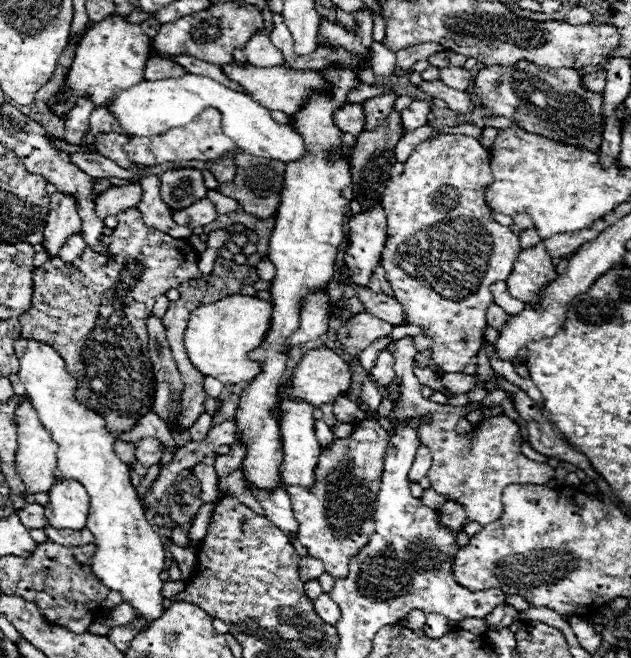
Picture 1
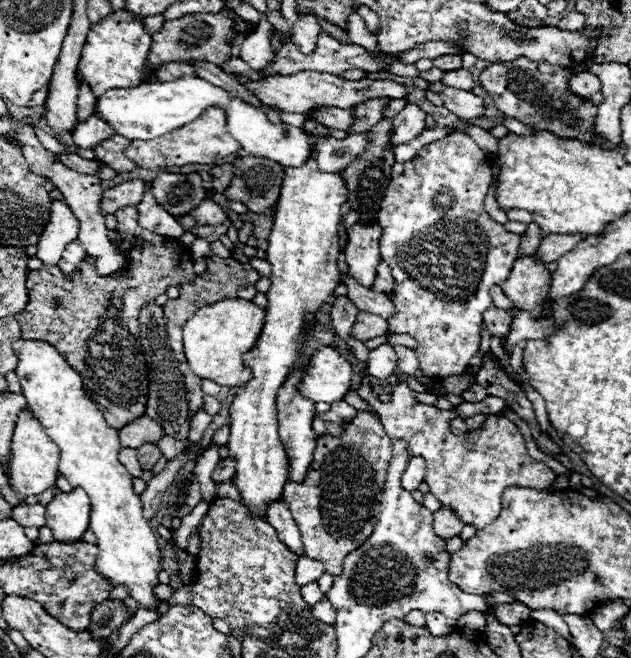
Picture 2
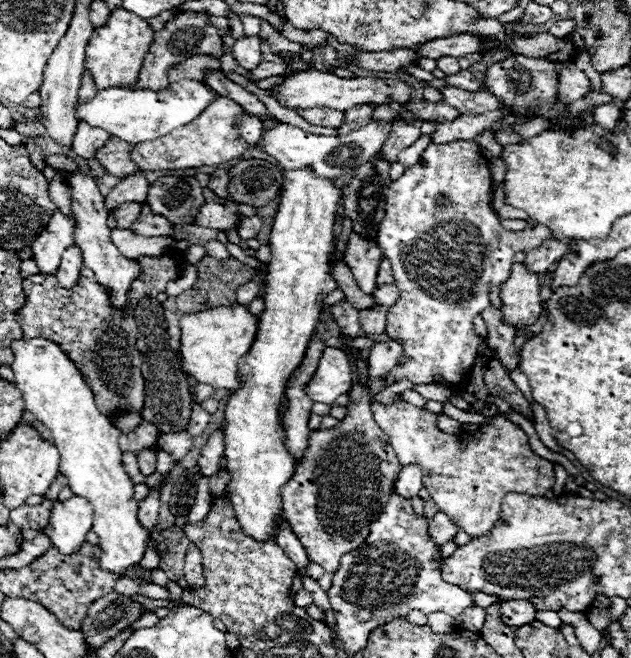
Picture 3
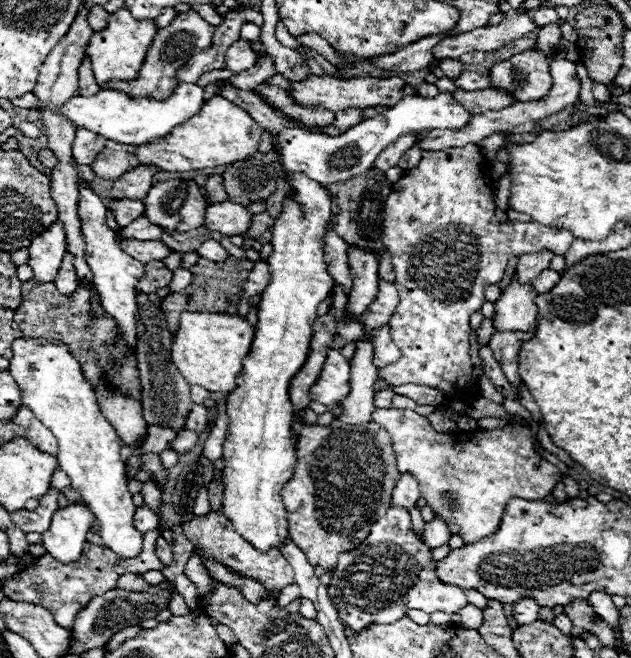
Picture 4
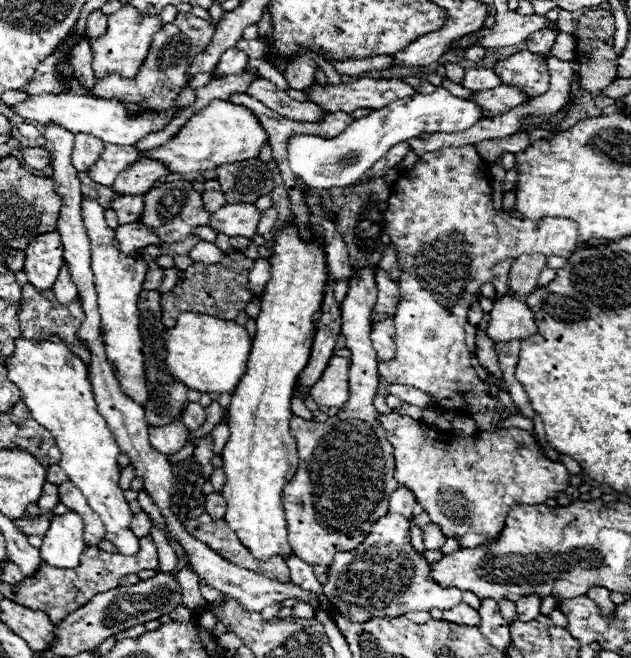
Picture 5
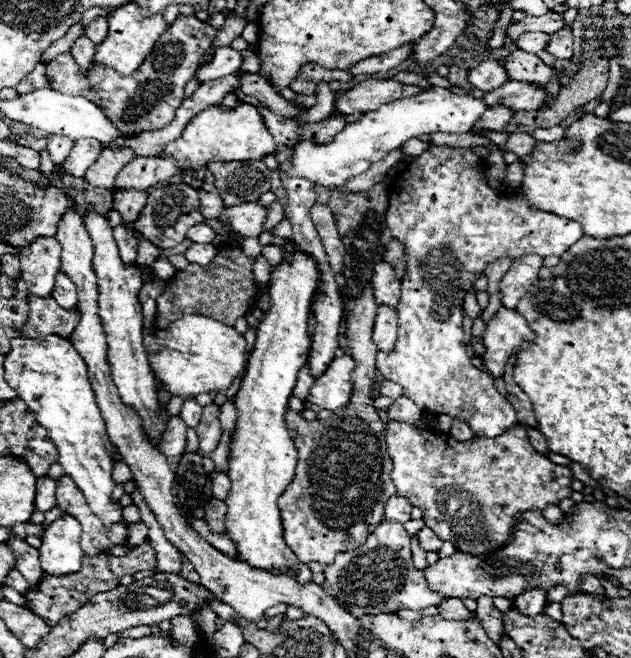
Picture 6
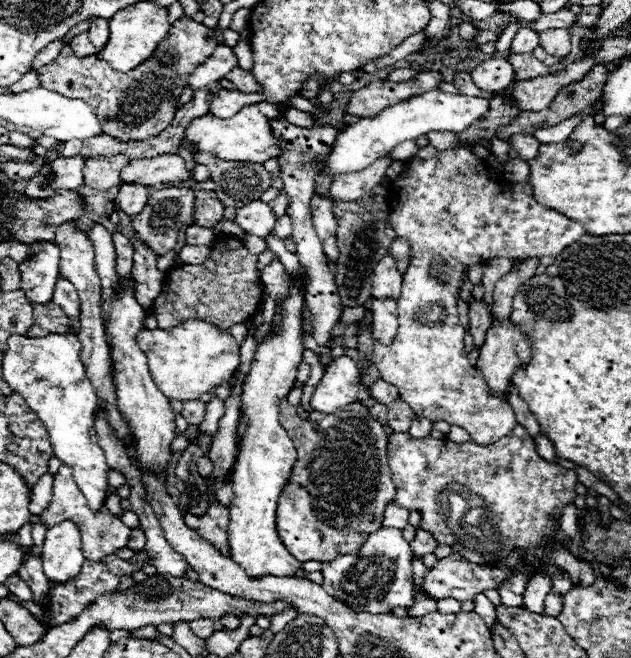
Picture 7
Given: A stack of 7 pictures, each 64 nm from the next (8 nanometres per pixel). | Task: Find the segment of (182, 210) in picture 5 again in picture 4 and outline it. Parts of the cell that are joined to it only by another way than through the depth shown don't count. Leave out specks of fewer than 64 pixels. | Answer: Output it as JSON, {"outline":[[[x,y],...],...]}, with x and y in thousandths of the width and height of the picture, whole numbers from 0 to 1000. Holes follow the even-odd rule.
{"outline":[[[260,274],[260,277],[250,277],[241,283],[238,295],[228,301],[228,313],[231,313],[228,328],[238,337],[260,343],[260,353],[292,356],[304,347],[323,343],[330,310],[326,310],[326,301],[320,298],[320,292],[307,274]]]}

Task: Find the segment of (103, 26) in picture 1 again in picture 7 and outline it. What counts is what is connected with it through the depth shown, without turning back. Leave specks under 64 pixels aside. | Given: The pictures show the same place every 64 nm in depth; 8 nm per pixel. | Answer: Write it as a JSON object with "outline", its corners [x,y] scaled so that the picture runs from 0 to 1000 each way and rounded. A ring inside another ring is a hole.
{"outline":[[[219,3],[216,9],[187,15],[174,33],[174,61],[165,76],[155,79],[155,88],[165,88],[187,109],[203,109],[241,85],[241,79],[266,52],[269,40],[273,36],[266,33],[266,15],[254,15],[254,9],[241,3]]]}

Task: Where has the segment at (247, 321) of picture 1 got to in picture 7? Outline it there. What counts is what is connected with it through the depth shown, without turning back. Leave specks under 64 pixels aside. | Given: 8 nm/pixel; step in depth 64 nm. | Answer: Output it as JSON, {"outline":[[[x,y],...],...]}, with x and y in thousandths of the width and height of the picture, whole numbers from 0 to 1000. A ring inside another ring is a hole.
{"outline":[[[295,486],[269,502],[225,502],[219,508],[219,523],[235,544],[247,587],[263,605],[285,611],[311,608],[339,593],[361,578],[380,553],[380,523],[374,523],[361,505],[349,505],[317,486]]]}

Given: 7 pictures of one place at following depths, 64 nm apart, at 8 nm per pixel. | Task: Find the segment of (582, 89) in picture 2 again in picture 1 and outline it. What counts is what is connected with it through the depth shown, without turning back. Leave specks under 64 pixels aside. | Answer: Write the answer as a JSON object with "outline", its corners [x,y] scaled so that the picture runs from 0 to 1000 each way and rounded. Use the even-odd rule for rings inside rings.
{"outline":[[[938,109],[938,112],[929,112],[929,116],[922,119],[922,131],[926,131],[926,137],[932,137],[932,140],[954,140],[957,131],[960,131],[957,109]]]}

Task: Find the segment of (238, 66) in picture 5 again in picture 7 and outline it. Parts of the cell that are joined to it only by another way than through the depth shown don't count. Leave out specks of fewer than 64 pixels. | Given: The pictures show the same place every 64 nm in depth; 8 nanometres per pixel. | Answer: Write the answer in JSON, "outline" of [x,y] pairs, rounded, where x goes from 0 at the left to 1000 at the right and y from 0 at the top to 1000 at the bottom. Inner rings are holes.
{"outline":[[[345,70],[339,76],[339,82],[317,100],[311,100],[311,106],[304,109],[304,116],[298,119],[298,131],[311,140],[320,137],[323,131],[352,122],[371,100],[377,100],[374,85],[368,82],[368,73],[361,70]]]}

